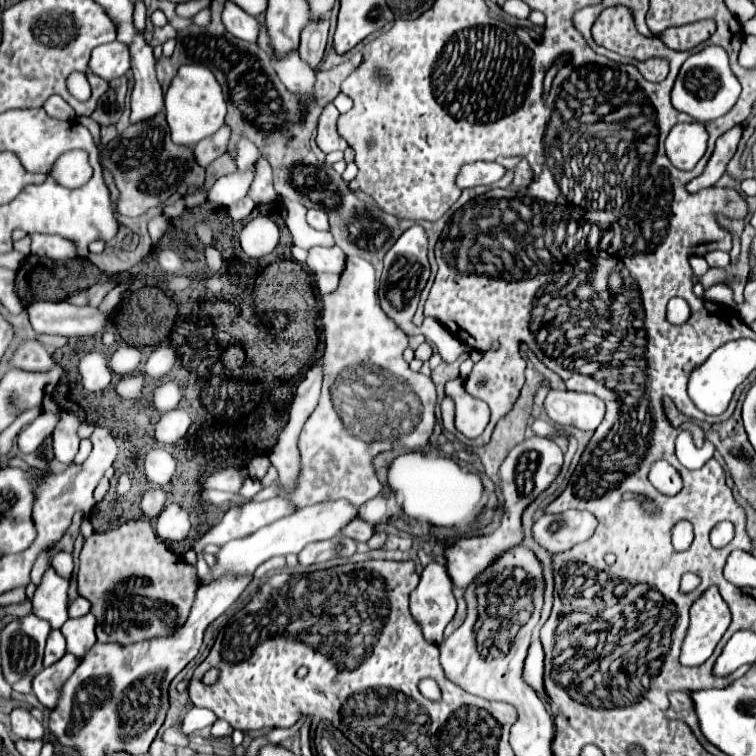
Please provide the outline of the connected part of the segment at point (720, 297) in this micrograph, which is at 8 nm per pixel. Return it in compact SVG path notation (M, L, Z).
M714 284L706 290L704 294L706 300L710 302L718 302L718 304L724 304L724 306L730 306L734 308L736 302L734 302L734 296L732 296L732 288L728 284Z

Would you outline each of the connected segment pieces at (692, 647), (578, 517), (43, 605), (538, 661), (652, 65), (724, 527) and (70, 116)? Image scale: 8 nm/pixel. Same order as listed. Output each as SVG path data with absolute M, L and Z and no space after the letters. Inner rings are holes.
M718 587L708 588L690 608L690 626L682 644L680 663L683 666L699 666L706 662L731 622L728 605Z
M568 510L564 514L540 516L532 526L532 538L550 554L570 550L572 546L588 540L596 530L596 518L588 512Z
M50 566L42 578L40 588L34 592L32 614L50 622L52 628L60 628L68 620L66 590L68 590L68 580Z
M534 636L528 648L528 656L524 662L524 682L536 692L536 696L544 704L550 704L548 694L544 690L544 650L540 644L540 636Z
M658 58L644 60L644 62L634 60L634 66L640 70L640 74L648 82L662 82L668 76L668 62L666 60L658 60Z
M720 522L720 524L716 524L714 528L712 528L712 532L710 532L710 542L712 542L712 546L714 548L722 548L722 546L726 546L730 540L732 540L732 526L730 524L726 524L726 522Z
M50 96L44 104L44 110L48 112L48 116L52 118L60 118L60 120L76 120L76 112L72 110L70 104L66 104L60 96Z

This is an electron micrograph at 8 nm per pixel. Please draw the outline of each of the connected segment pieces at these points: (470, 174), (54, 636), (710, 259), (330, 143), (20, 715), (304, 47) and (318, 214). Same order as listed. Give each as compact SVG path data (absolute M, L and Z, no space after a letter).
M470 162L462 166L462 170L456 176L456 186L474 188L474 186L486 186L496 180L500 180L506 174L506 168L498 162Z
M52 630L48 636L48 644L46 644L46 654L44 654L44 666L52 666L54 662L58 662L62 656L66 654L66 642L60 630Z
M721 250L710 252L705 256L705 258L710 267L716 268L724 268L731 262L729 253Z
M326 104L324 112L320 114L318 120L318 136L316 136L316 144L318 148L328 154L334 150L346 150L348 144L336 134L336 118L340 116L340 112L334 108L334 104Z
M14 708L10 718L12 718L12 732L18 738L40 740L44 736L44 732L46 732L44 726L26 708Z
M312 20L302 28L300 34L300 56L312 66L316 68L324 56L324 48L326 48L326 40L328 40L328 20Z
M308 210L308 224L316 230L330 230L328 216L324 210Z

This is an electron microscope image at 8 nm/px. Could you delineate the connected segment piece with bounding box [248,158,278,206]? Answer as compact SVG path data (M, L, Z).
M260 158L260 162L256 164L256 176L248 194L258 206L260 204L270 204L278 200L278 194L272 188L272 170L268 168L268 162L264 158Z

